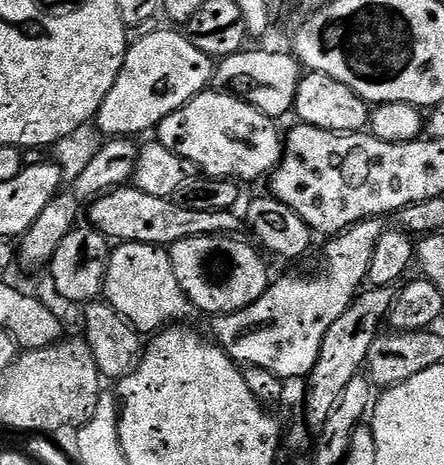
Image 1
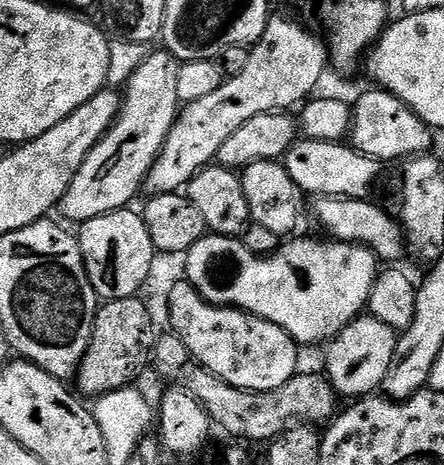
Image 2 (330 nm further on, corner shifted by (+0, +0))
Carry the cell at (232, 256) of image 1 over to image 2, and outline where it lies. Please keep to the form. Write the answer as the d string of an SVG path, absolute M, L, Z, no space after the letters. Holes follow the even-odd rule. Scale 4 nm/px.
M206 234L186 254L186 279L208 304L238 308L274 322L297 345L323 345L367 309L378 261L369 248L360 244L342 244L328 238L296 239L281 243L269 256L255 256L243 239Z

